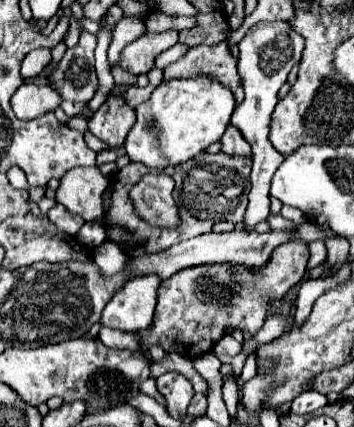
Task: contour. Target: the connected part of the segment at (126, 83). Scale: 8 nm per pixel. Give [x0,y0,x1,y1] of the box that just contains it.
[111,65,137,97]

